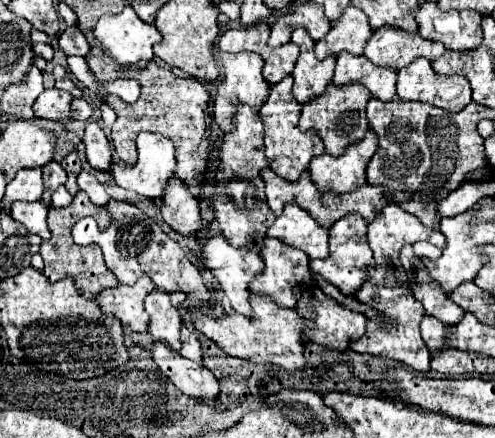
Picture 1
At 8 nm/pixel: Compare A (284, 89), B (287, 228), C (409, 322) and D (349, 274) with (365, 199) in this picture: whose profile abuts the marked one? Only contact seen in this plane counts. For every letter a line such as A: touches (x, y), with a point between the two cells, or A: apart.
A: touches (286, 177)
B: touches (306, 210)
C: touches (378, 211)
D: touches (350, 212)

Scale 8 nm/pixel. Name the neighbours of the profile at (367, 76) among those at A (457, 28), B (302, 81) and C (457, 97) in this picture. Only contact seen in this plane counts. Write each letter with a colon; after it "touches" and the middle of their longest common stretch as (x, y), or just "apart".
A: apart
B: touches (334, 68)
C: touches (395, 83)

